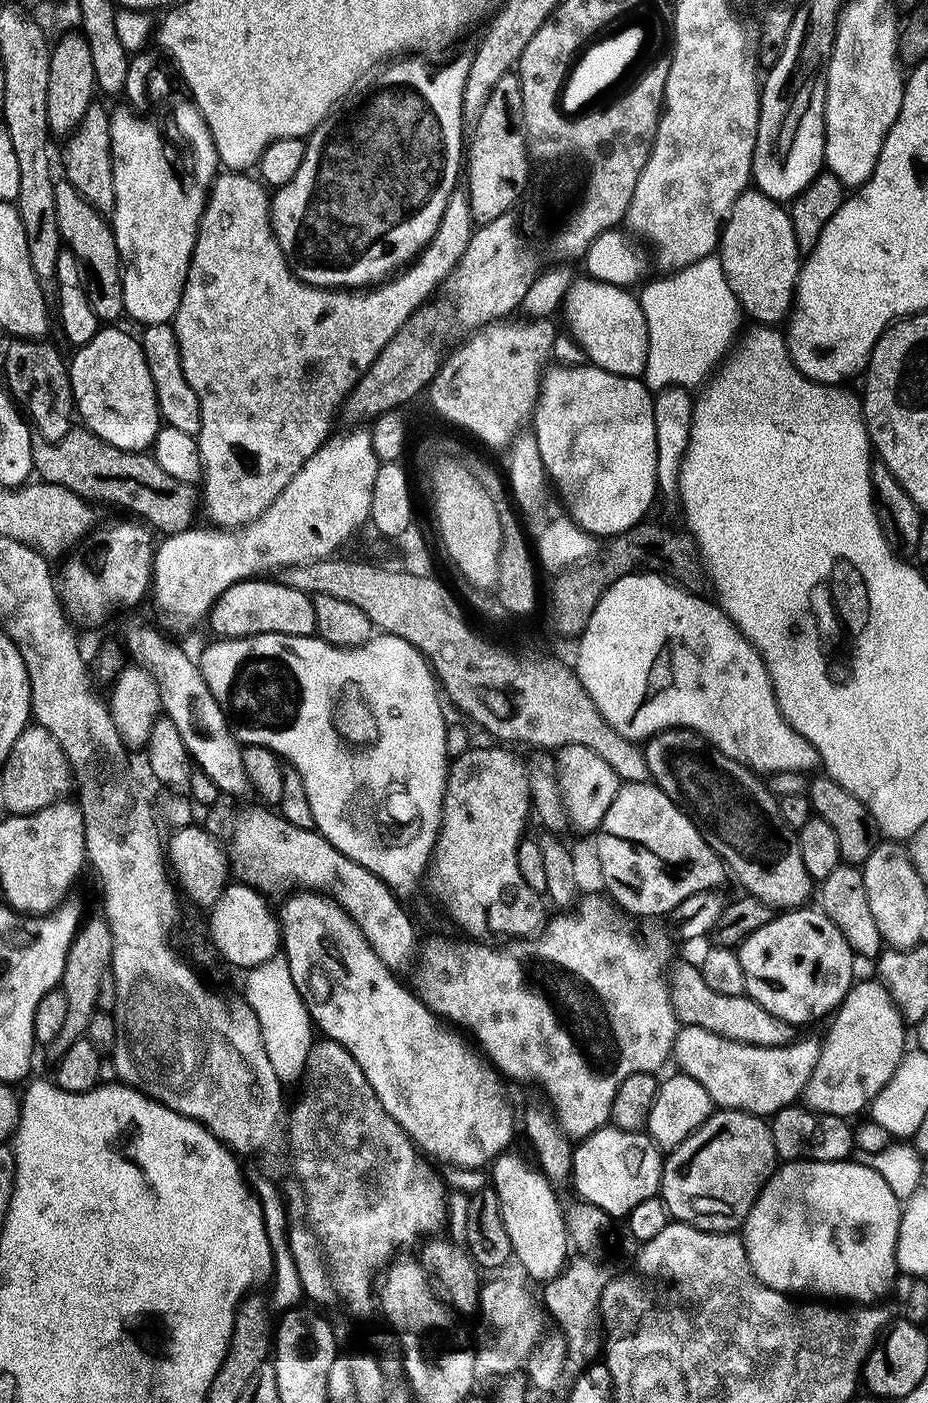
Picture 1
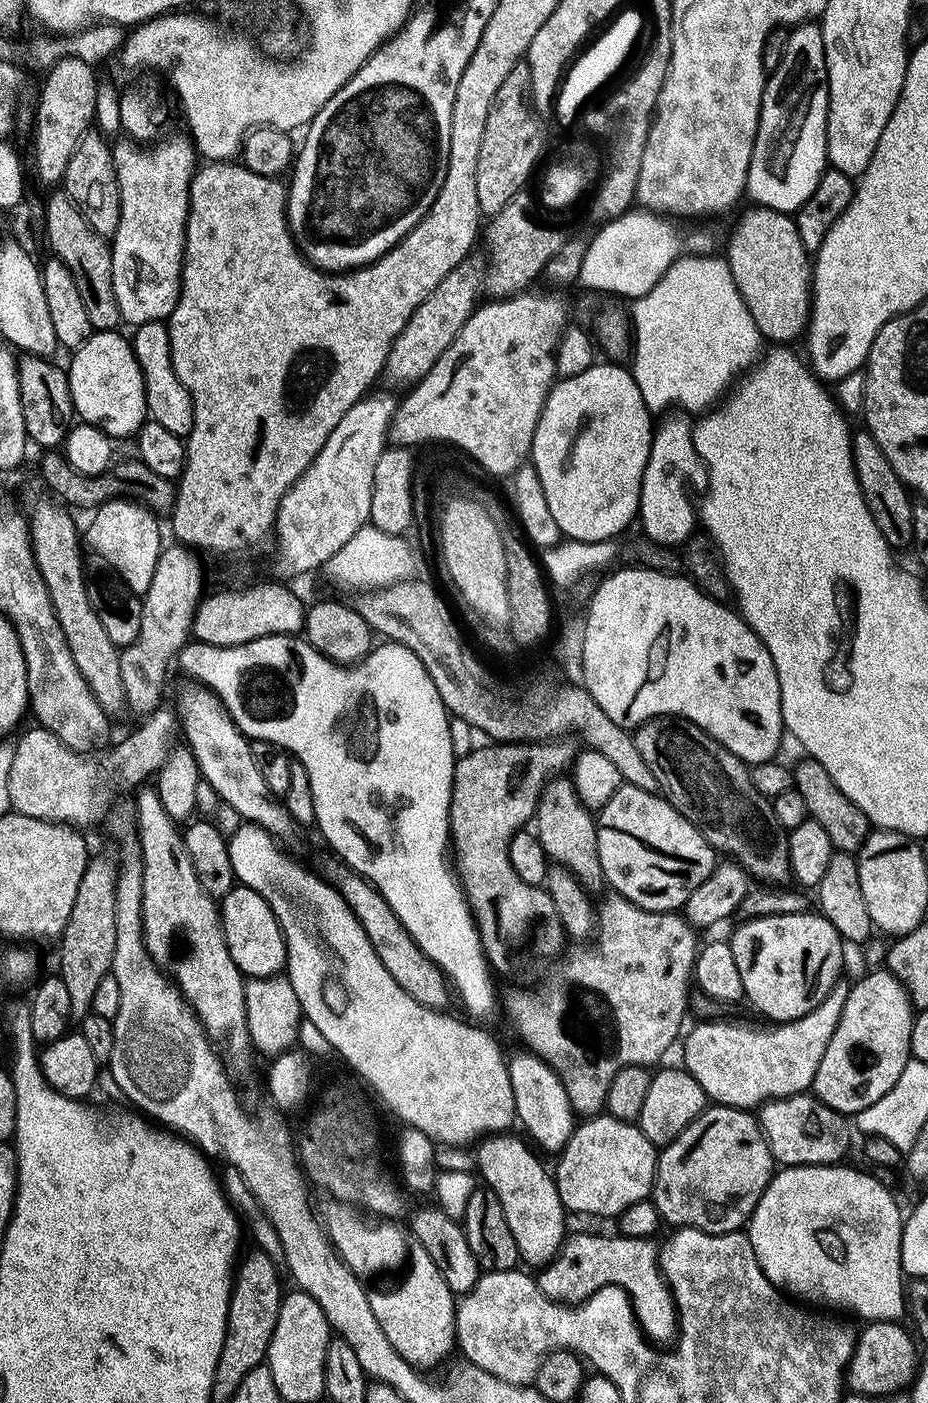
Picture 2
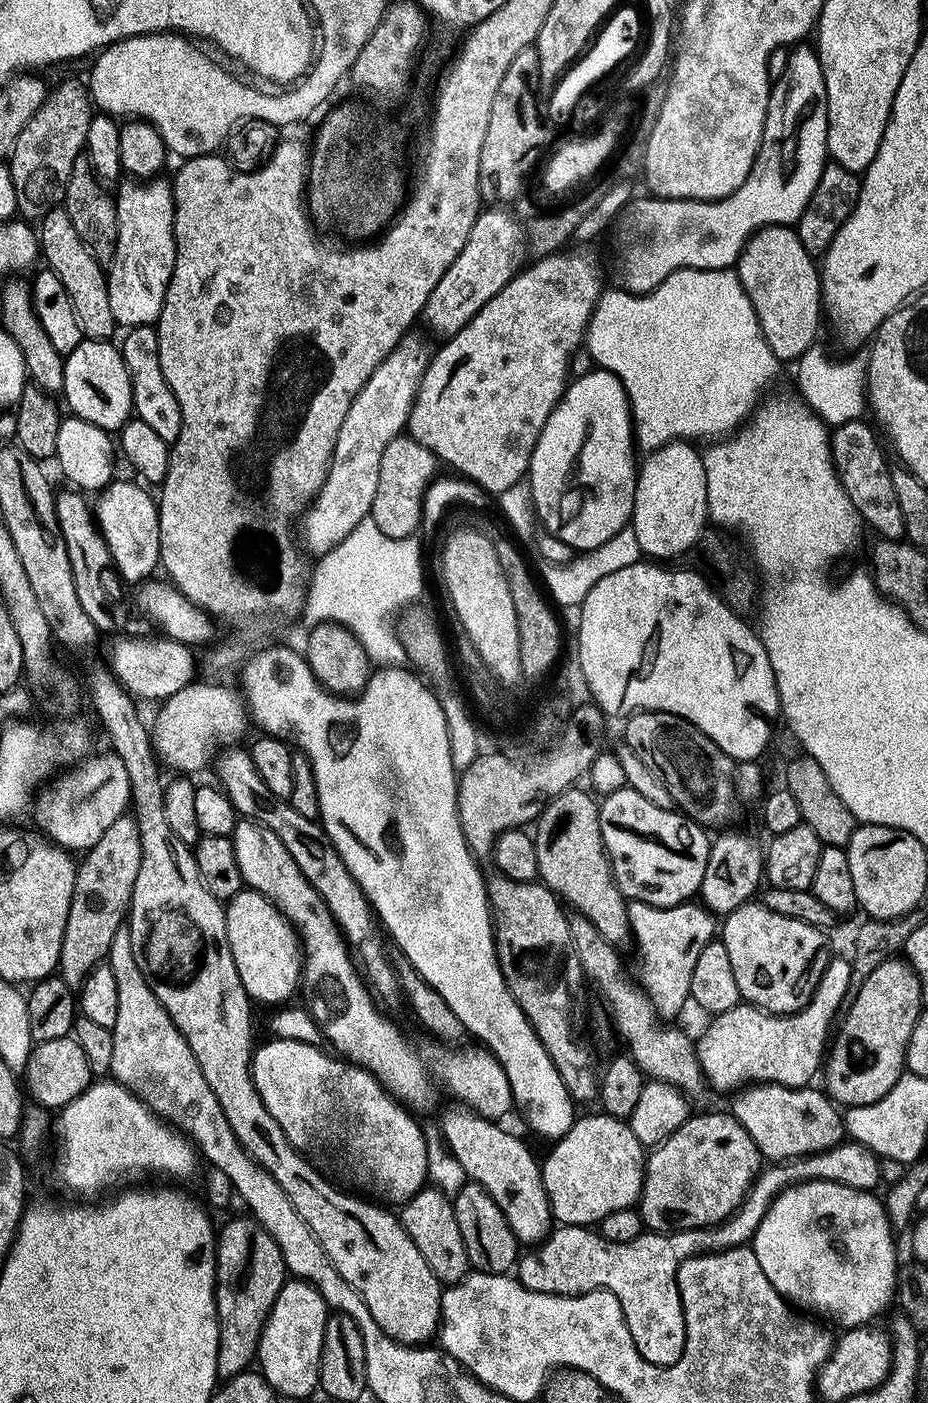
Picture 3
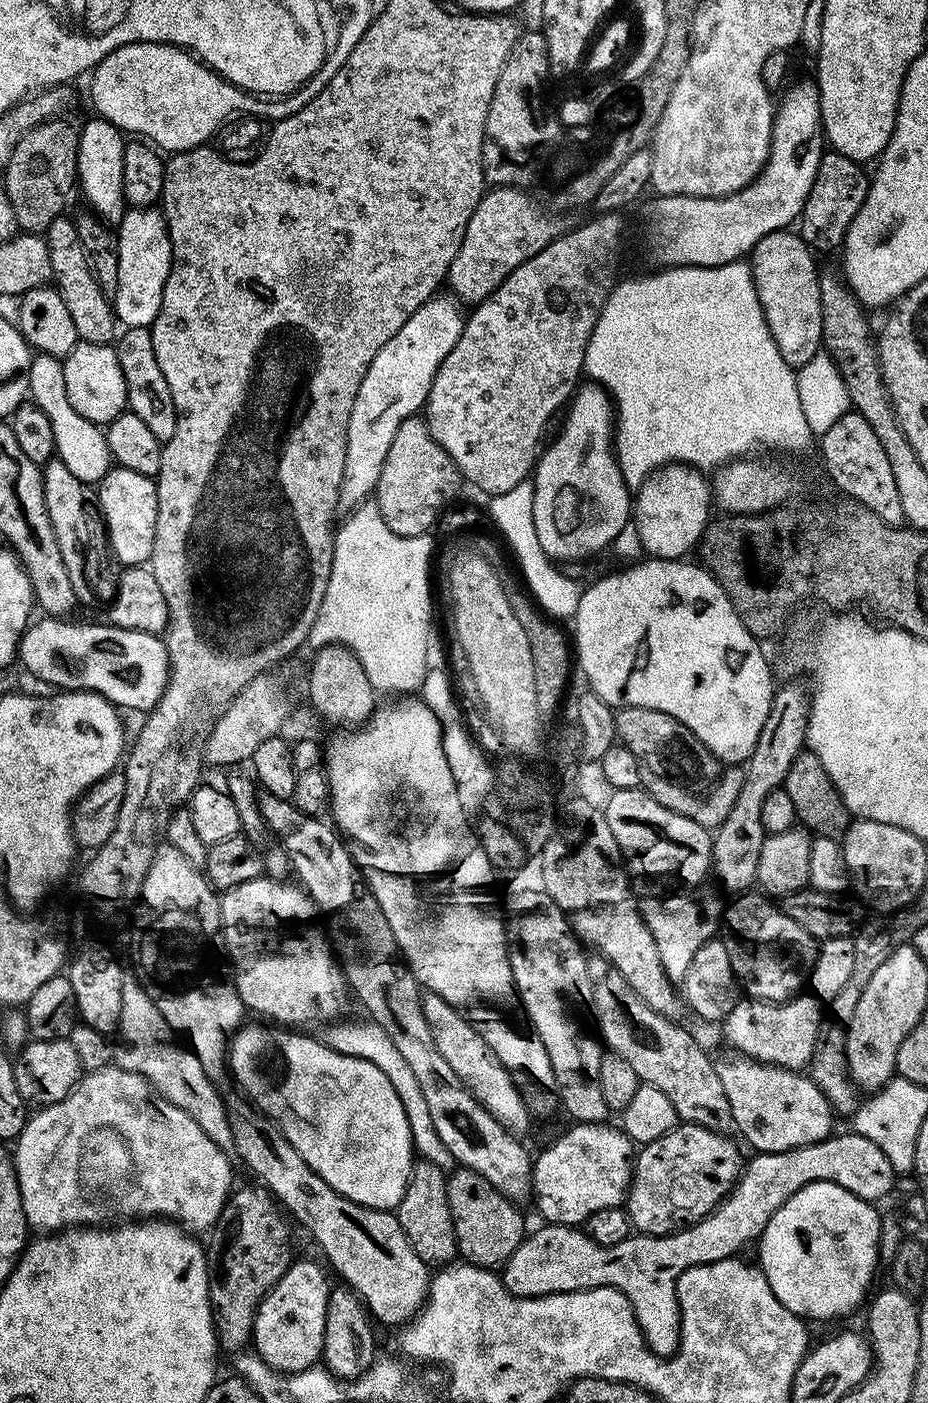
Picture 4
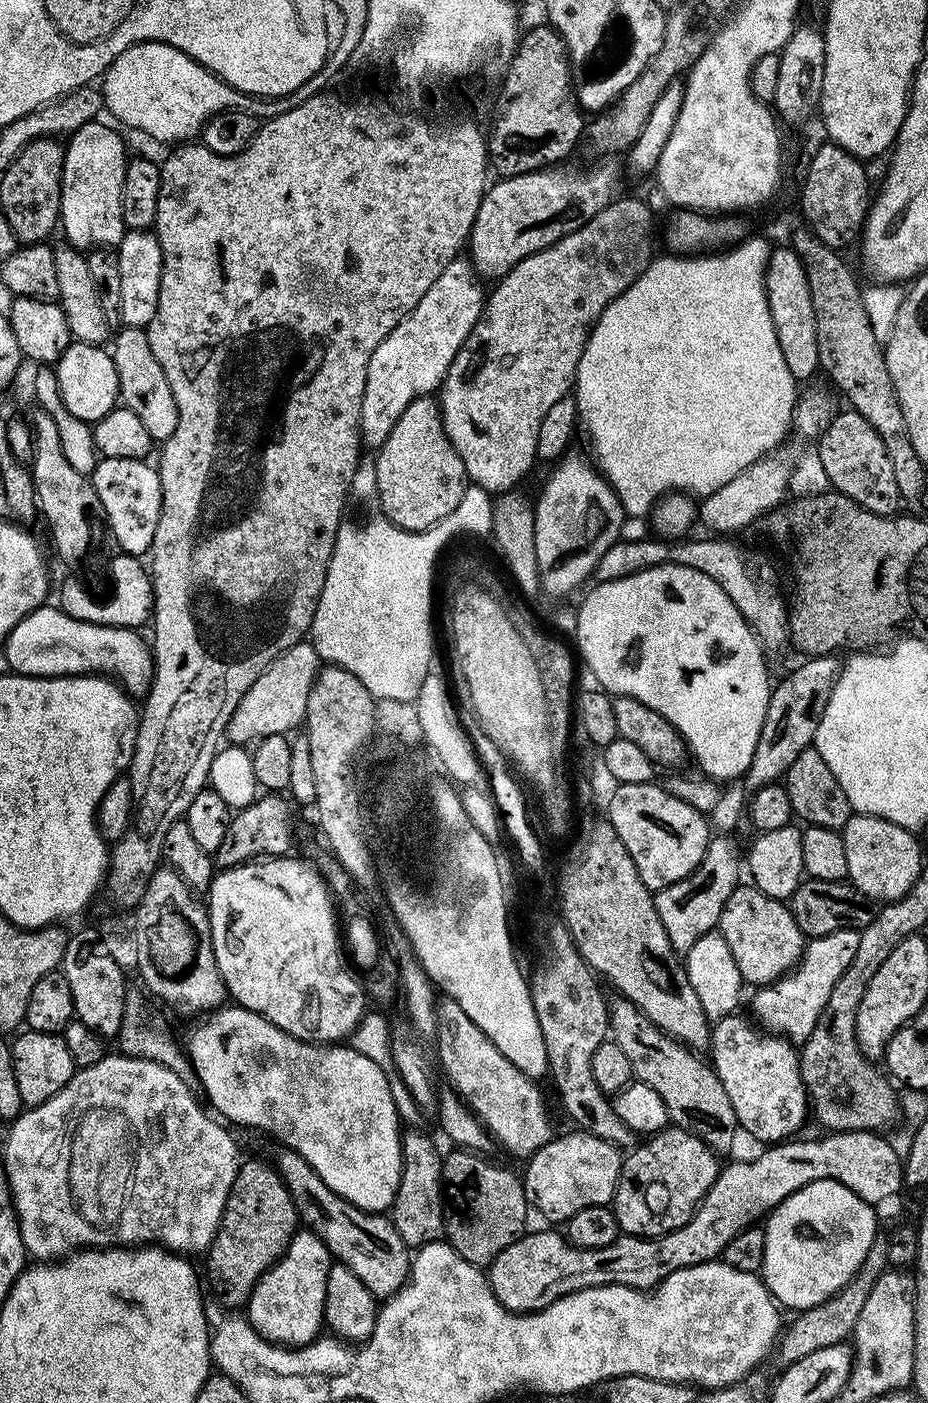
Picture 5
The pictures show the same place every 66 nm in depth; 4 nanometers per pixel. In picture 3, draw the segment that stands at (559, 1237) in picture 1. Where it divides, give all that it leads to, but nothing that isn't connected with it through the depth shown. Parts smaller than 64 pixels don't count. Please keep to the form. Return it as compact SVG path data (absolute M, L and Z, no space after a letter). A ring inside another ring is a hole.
M453 1103L453 1108L448 1108L438 1117L440 1132L444 1136L449 1151L454 1158L462 1164L467 1179L482 1185L488 1191L490 1198L498 1202L502 1214L506 1214L506 1222L510 1222L510 1230L514 1230L517 1241L524 1246L535 1246L552 1231L554 1217L552 1207L548 1201L548 1191L544 1185L544 1173L538 1160L532 1157L532 1152L512 1132L499 1128L500 1124L495 1119L488 1119L465 1106L463 1103Z

